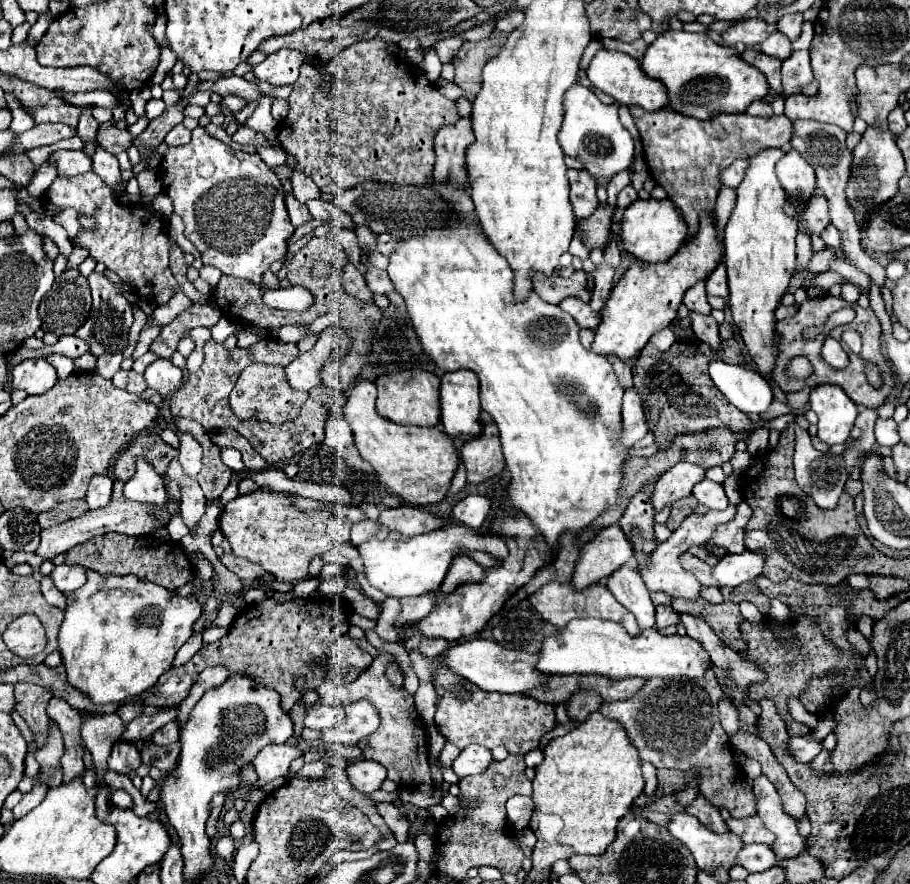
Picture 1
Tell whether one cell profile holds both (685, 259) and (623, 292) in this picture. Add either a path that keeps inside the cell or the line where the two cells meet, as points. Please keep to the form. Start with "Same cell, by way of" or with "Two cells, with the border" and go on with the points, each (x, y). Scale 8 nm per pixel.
Same cell, by way of (656, 300)

